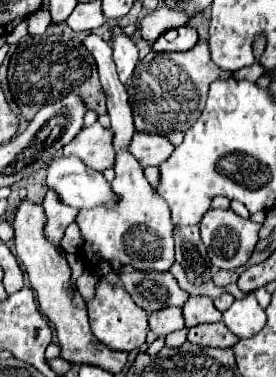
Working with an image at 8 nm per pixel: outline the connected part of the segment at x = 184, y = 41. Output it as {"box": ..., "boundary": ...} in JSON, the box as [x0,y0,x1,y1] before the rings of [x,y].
{"box":[153,25,199,51],"boundary":[[[183,25],[177,29],[177,37],[173,41],[167,41],[165,35],[161,35],[155,43],[153,43],[153,51],[189,51],[197,45],[199,41],[199,35],[193,27],[189,25]]]}

